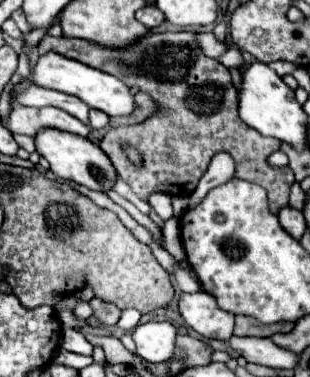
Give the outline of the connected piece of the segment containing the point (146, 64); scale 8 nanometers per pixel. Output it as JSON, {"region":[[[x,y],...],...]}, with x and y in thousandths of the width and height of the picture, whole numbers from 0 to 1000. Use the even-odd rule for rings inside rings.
{"region":[[[535,85],[535,90],[484,90],[465,95],[445,117],[426,117],[413,127],[394,133],[355,133],[355,127],[323,127],[310,117],[290,117],[277,106],[232,106],[232,101],[161,101],[142,95],[129,106],[129,143],[148,138],[187,138],[213,154],[252,159],[265,170],[284,170],[297,180],[316,180],[329,191],[348,191],[361,202],[374,202],[381,212],[394,212],[406,228],[445,228],[458,244],[477,244],[516,281],[523,292],[503,297],[497,308],[484,308],[471,324],[439,329],[439,334],[394,334],[394,340],[355,340],[348,355],[335,361],[335,371],[323,377],[329,403],[342,403],[342,414],[368,430],[368,451],[381,456],[381,467],[426,499],[426,509],[471,531],[484,515],[497,509],[523,509],[542,520],[613,520],[639,488],[639,477],[652,472],[652,462],[665,456],[684,414],[697,403],[735,403],[755,419],[761,435],[761,456],[755,472],[832,488],[858,504],[865,515],[865,546],[877,568],[897,568],[903,552],[929,546],[929,520],[935,520],[935,493],[948,488],[948,462],[935,446],[890,446],[865,435],[865,414],[877,403],[890,403],[903,393],[903,371],[884,366],[858,366],[839,350],[826,350],[819,340],[794,334],[774,308],[768,308],[768,239],[748,223],[742,191],[735,180],[723,180],[703,159],[671,154],[652,143],[652,133],[632,122],[626,106],[626,85]],[[394,382],[426,382],[465,419],[465,435],[445,446],[426,430],[413,430]]]}

